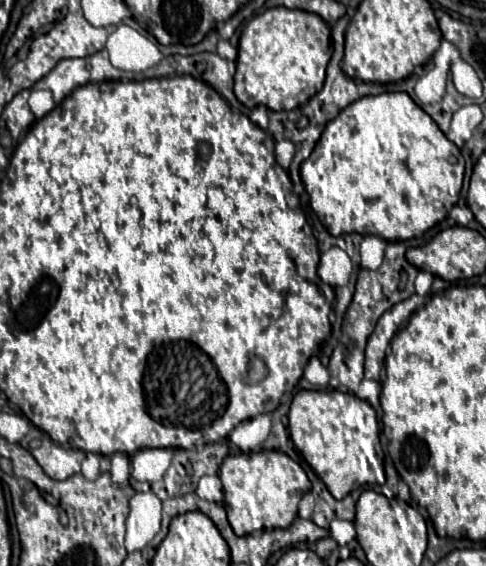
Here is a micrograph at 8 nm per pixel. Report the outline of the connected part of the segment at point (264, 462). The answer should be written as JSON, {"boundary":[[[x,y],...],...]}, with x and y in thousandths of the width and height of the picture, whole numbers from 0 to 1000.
{"boundary":[[[574,797],[471,804],[451,825],[451,846],[463,867],[463,903],[484,945],[512,945],[529,935],[591,935],[611,913],[623,871],[640,864],[623,825]]]}

